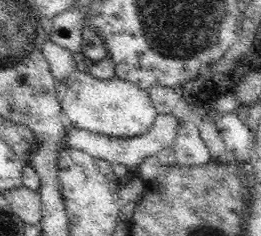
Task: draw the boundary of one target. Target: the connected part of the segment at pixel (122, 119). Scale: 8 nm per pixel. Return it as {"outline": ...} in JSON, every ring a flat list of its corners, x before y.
{"outline":[[76,70,66,79,66,84,68,88,61,107,67,116,66,123,73,127,113,138,129,138,147,132,156,122,158,112,148,91,124,79,97,80,88,73]]}

